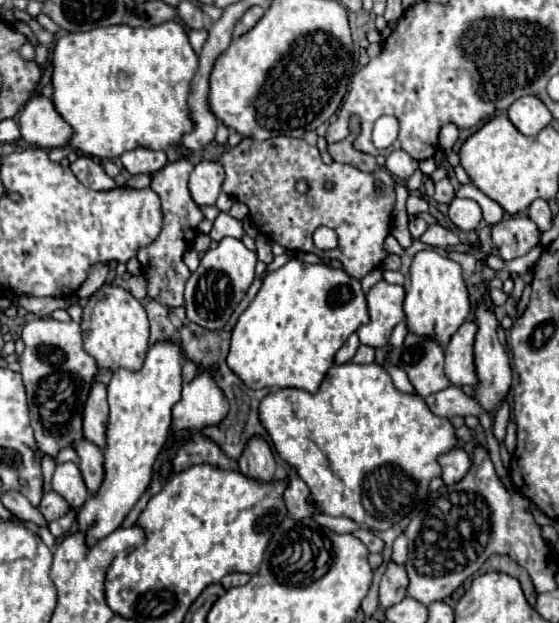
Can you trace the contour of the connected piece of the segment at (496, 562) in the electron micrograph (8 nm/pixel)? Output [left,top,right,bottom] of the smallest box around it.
[478,554,536,606]

